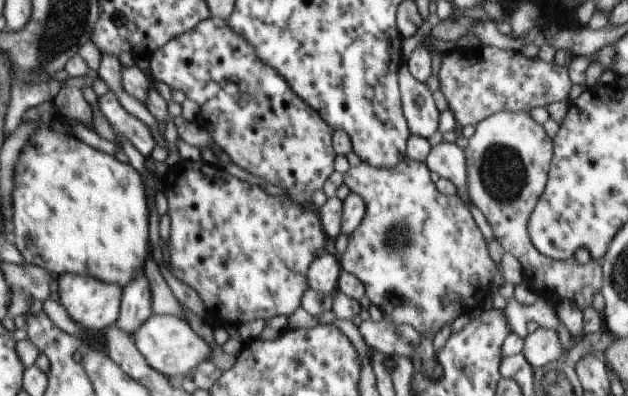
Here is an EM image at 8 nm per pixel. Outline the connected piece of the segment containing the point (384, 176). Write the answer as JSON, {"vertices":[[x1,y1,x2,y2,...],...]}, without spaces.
{"vertices":[[408,156,393,168,375,168,362,162,357,166,351,166,348,171,342,174,344,185,356,195,363,199,365,205,365,216,362,223,350,234,350,239,347,245,345,254,341,256,340,267,345,272,351,273,361,281,364,286,367,298,371,300,371,304,375,305,382,313,383,318,387,322,395,323,396,325,406,324,413,327,417,332,430,336,434,336,447,323,453,321,464,313,475,313,480,309,481,304,489,295,492,280,498,271,495,263,492,261,488,253,488,245,485,242,484,236,481,234,475,219,470,213,470,209,460,201,457,195,445,196,437,191,433,181,431,181,430,170,425,162,414,161]]}

